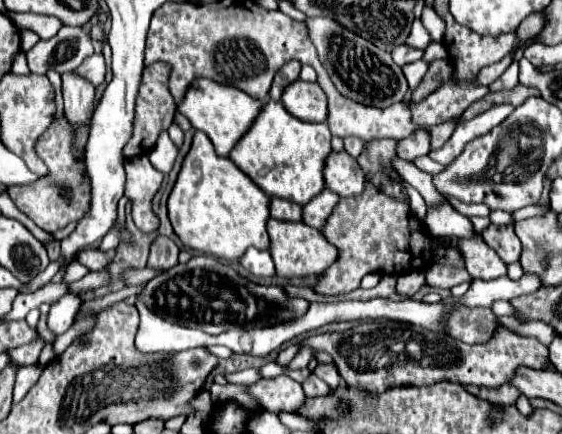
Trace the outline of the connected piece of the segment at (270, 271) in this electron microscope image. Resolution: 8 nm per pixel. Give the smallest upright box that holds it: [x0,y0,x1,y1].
[240,248,276,278]

